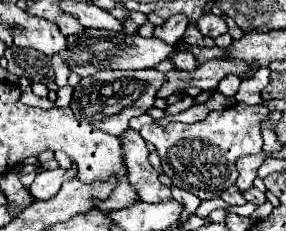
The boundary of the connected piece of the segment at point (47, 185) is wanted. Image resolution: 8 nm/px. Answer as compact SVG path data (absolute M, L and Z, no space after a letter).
M56 168L56 170L42 170L38 174L38 178L34 180L30 194L40 200L40 198L52 198L52 194L56 194L56 190L60 188L60 184L68 178L74 178L76 170L74 168Z

